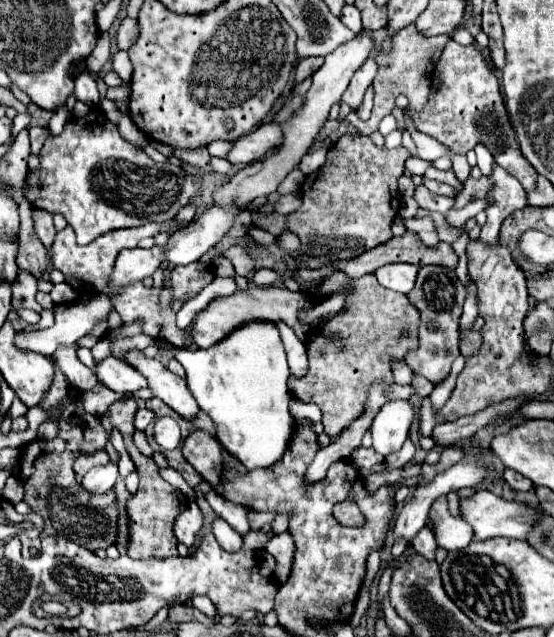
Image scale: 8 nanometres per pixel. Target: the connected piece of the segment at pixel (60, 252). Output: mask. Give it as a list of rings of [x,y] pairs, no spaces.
[[[169,219],[165,223],[145,223],[141,227],[133,227],[133,229],[121,229],[121,231],[111,231],[109,235],[101,235],[97,237],[93,243],[87,245],[77,245],[73,229],[67,225],[63,231],[57,233],[55,243],[51,247],[51,263],[55,265],[55,269],[59,269],[65,275],[65,283],[69,283],[75,291],[89,291],[89,293],[107,293],[109,291],[109,277],[113,273],[113,265],[115,259],[119,255],[121,249],[133,249],[137,247],[137,243],[143,237],[155,237],[157,233],[165,231],[165,233],[175,233],[179,229],[187,227],[187,223],[179,223],[177,219]]]

